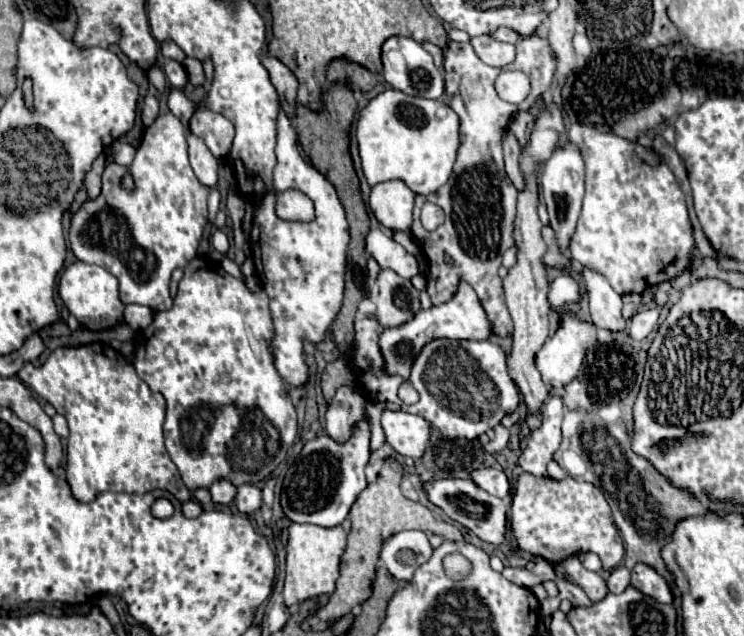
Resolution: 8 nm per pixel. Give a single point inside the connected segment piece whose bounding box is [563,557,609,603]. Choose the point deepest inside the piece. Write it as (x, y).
(592, 583)

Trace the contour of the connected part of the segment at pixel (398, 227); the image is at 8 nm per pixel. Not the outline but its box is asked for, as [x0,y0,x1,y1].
[369,181,415,231]

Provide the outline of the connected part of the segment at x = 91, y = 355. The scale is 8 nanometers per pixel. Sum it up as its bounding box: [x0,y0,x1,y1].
[17,343,191,501]

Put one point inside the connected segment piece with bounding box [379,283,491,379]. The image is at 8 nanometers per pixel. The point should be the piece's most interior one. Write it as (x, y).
(463, 317)

